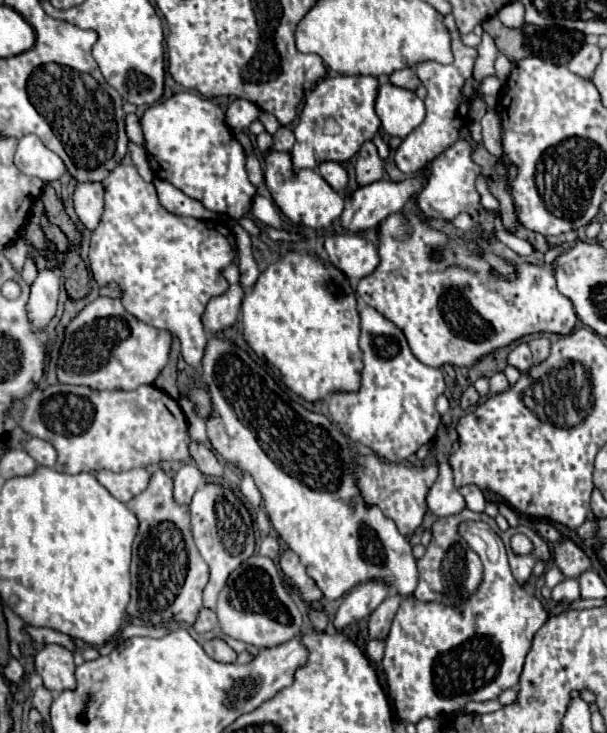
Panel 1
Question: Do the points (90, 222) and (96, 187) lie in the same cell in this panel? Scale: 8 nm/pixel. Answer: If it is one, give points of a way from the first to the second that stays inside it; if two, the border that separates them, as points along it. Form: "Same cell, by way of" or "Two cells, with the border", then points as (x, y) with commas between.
Same cell, by way of (92, 208), (90, 195)

